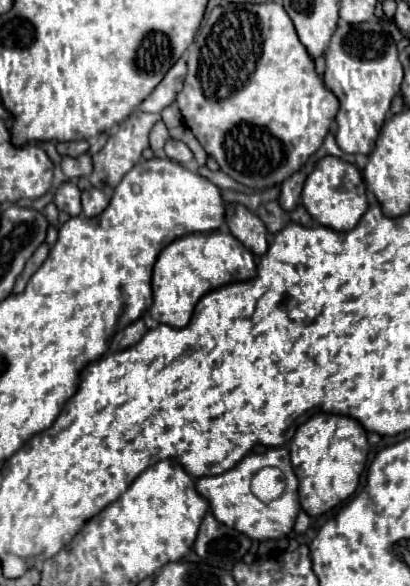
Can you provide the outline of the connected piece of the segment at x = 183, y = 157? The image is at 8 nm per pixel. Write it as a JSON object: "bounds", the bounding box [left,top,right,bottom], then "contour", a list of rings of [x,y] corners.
{"bounds":[165,139,193,163],"contour":[[[169,139],[167,143],[165,143],[165,155],[169,157],[169,159],[173,159],[173,161],[177,161],[177,163],[189,163],[191,159],[193,159],[193,153],[191,153],[191,149],[183,143],[183,141],[175,141],[175,139]]]}

